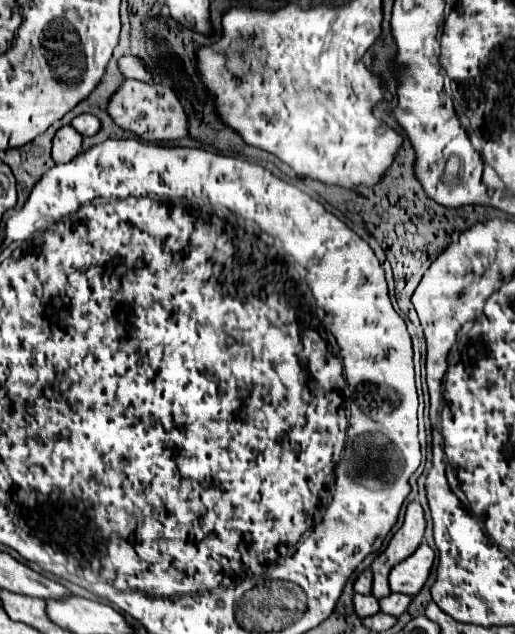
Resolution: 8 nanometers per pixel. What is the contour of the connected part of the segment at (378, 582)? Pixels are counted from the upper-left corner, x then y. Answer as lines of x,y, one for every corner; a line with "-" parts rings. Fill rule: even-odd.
409,502
403,526
393,534
385,552
381,552
371,564
371,572
373,572
371,594
375,598
385,598
387,594
391,594
389,582
387,582
391,568
395,564
403,562
405,558
409,558
419,548
419,544
423,540
423,532
425,532
423,508
419,502

